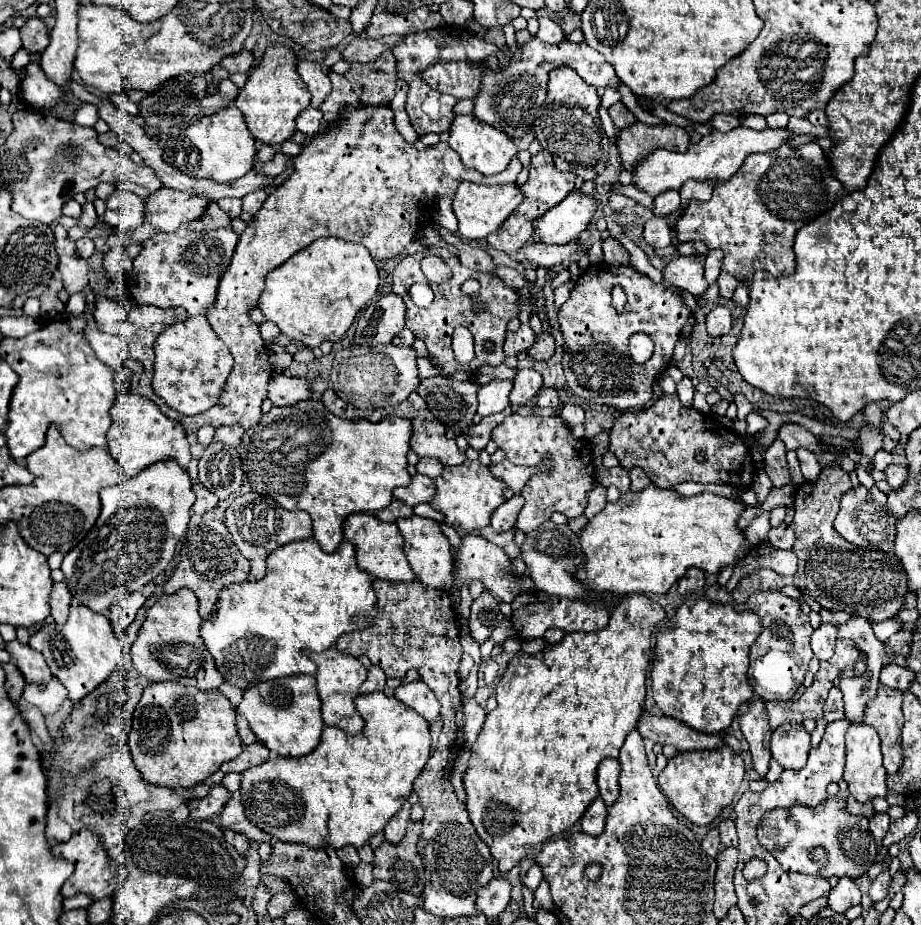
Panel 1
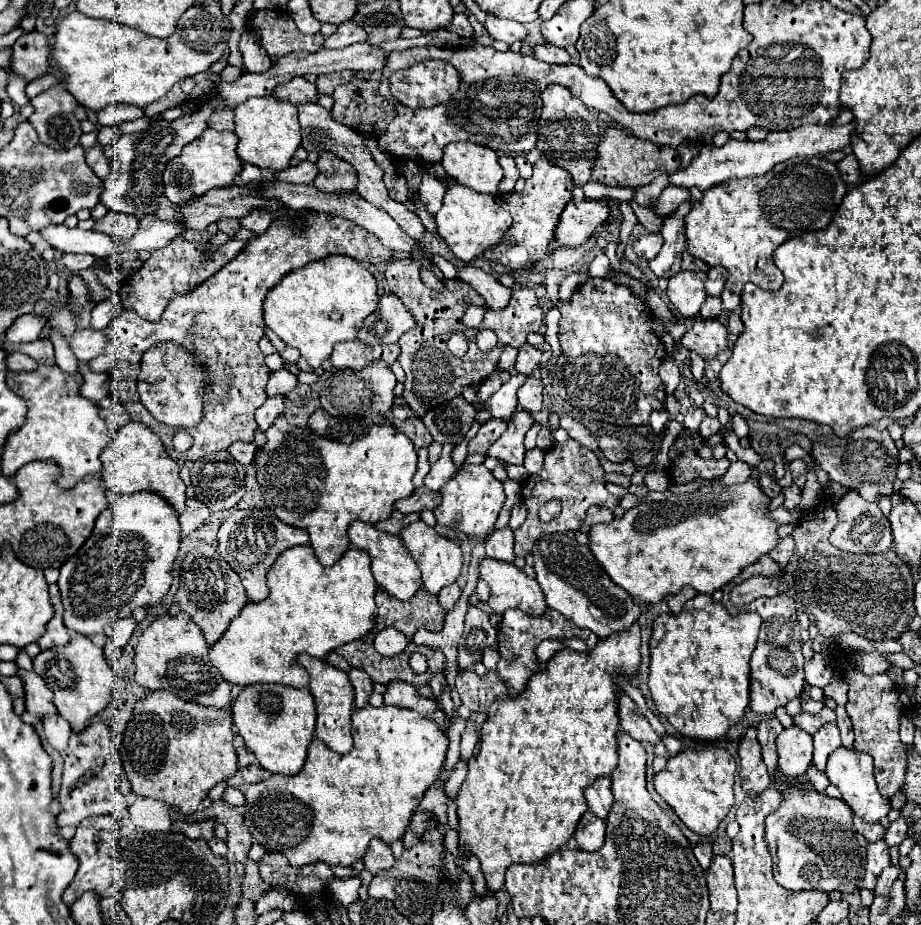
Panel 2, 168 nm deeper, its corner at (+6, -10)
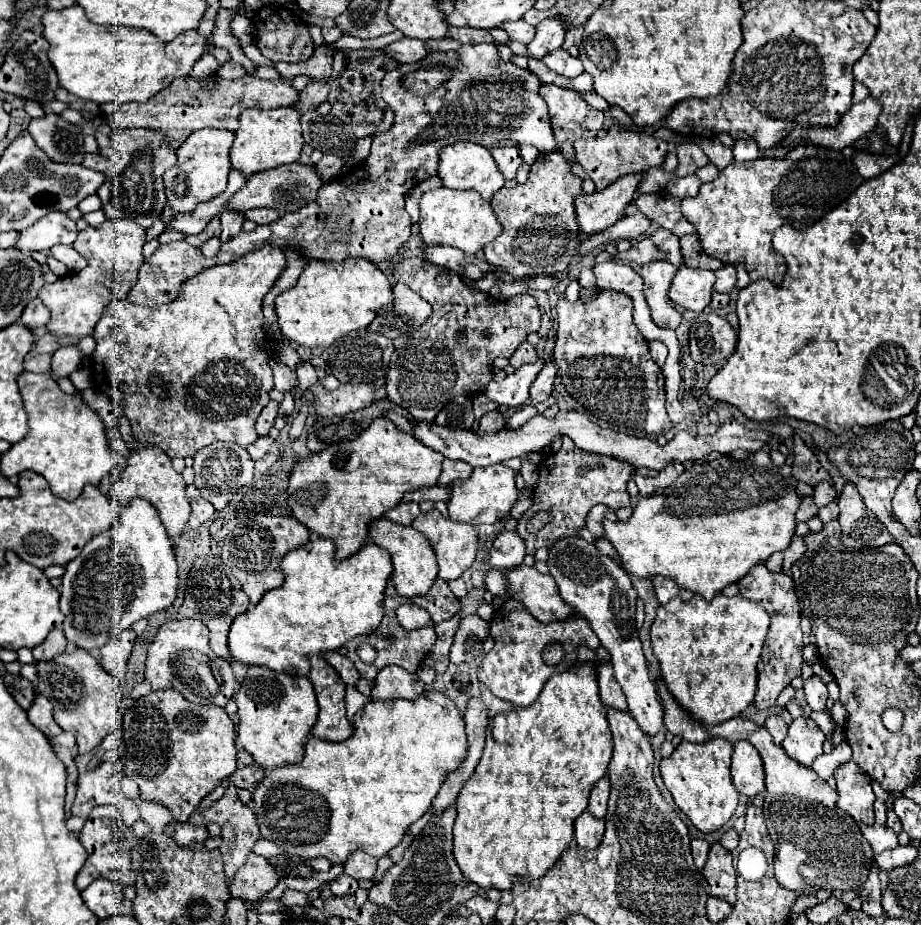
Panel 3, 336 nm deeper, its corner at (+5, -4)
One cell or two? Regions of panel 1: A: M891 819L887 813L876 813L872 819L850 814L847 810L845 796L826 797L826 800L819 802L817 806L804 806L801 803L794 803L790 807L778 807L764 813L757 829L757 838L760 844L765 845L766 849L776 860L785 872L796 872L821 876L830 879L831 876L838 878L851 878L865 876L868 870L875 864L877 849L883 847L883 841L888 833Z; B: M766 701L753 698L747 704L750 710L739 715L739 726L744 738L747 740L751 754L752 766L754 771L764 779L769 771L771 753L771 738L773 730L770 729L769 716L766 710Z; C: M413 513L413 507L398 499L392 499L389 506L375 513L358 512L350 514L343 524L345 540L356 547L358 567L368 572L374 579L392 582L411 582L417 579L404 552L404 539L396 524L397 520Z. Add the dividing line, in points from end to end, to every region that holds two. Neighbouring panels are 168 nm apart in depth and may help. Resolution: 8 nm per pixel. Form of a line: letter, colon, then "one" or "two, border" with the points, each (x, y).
A: two, border (869, 820), (868, 829), (877, 848)
B: one
C: two, border (375, 513), (379, 519), (395, 523)

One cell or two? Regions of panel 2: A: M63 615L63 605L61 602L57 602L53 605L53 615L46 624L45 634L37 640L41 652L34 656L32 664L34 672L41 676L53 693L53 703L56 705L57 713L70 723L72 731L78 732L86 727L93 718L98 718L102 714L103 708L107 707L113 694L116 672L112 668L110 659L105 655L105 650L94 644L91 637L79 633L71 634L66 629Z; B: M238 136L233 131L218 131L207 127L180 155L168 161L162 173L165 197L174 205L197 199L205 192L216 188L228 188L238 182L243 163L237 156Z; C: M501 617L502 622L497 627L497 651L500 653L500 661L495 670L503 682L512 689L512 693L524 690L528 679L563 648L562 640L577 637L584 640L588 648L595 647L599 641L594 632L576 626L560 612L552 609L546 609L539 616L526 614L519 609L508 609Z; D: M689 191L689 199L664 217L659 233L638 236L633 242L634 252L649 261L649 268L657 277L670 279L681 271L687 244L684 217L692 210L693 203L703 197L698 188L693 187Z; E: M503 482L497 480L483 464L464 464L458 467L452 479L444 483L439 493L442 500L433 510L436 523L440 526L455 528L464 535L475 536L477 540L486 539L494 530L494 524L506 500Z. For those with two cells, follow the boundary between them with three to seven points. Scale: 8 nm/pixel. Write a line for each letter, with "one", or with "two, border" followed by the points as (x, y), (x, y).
A: two, border (72, 634), (65, 643), (59, 646), (48, 647), (41, 651)
B: one
C: two, border (561, 641), (548, 638), (543, 640), (534, 649), (538, 663), (541, 666)
D: two, border (659, 233), (663, 243), (657, 254), (649, 261)
E: one

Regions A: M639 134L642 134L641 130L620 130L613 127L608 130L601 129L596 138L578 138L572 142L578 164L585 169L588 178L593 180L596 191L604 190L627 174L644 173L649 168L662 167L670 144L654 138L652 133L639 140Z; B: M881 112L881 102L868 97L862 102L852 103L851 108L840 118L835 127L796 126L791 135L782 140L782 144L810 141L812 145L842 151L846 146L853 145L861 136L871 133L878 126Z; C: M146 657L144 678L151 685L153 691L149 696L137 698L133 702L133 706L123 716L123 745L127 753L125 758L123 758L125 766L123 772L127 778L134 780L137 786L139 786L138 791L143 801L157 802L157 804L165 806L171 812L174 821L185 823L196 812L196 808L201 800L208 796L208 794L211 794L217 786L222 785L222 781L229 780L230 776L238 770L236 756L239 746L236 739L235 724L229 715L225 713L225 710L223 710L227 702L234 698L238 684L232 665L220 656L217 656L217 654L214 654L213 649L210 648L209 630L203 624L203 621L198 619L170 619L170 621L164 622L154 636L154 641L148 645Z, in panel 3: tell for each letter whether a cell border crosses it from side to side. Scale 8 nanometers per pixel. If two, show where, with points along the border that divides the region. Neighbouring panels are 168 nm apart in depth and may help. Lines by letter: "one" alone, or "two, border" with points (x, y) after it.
A: one
B: one
C: two, border (153, 691), (172, 688), (176, 689), (193, 703), (216, 705), (223, 708)

